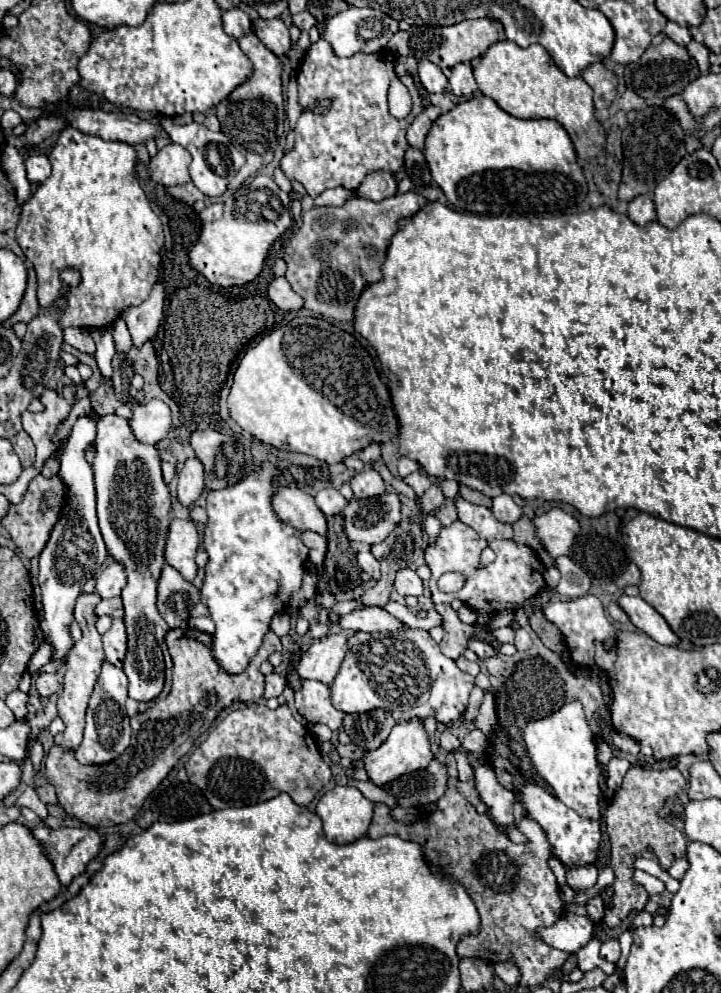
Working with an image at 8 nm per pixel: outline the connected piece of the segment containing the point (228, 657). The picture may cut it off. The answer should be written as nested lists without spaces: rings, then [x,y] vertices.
[[[264,463],[258,471],[254,471],[252,475],[248,475],[246,479],[242,479],[240,483],[236,483],[234,487],[226,487],[226,489],[220,489],[220,491],[212,491],[206,499],[206,511],[208,511],[208,523],[206,523],[206,531],[204,531],[204,539],[202,539],[202,545],[210,557],[208,565],[206,565],[206,579],[204,579],[204,585],[202,585],[202,603],[208,605],[210,609],[210,619],[216,623],[216,633],[212,635],[214,637],[214,645],[212,645],[212,651],[214,651],[214,657],[216,661],[228,671],[228,673],[242,673],[250,659],[256,655],[260,643],[262,643],[262,637],[264,633],[268,631],[270,627],[270,619],[276,615],[276,613],[282,613],[286,607],[288,607],[288,599],[292,593],[296,593],[300,589],[300,583],[302,583],[302,575],[304,575],[304,561],[308,559],[308,549],[304,547],[302,539],[300,539],[300,531],[294,529],[294,527],[288,527],[284,523],[280,523],[270,507],[270,495],[274,491],[274,481],[272,481],[272,465],[270,463]]]

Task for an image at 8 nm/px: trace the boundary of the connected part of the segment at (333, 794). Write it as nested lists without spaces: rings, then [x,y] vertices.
[[[334,787],[316,805],[316,815],[324,823],[324,835],[330,843],[346,845],[368,833],[374,803],[356,787]]]

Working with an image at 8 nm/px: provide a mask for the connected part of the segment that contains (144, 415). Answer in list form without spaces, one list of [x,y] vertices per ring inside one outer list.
[[[152,399],[148,403],[136,405],[132,411],[134,415],[130,419],[130,427],[140,443],[156,445],[166,437],[170,429],[170,409],[164,401]]]

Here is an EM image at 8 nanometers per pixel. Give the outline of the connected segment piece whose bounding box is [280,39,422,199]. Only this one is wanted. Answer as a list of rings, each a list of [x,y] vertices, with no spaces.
[[[324,39],[310,47],[298,69],[298,103],[308,107],[316,99],[330,97],[332,107],[324,115],[304,111],[298,117],[294,147],[282,157],[280,167],[290,181],[300,181],[312,199],[330,187],[356,189],[366,173],[374,169],[394,173],[400,169],[400,161],[408,147],[406,129],[422,111],[422,101],[412,77],[404,75],[402,83],[412,95],[412,111],[406,119],[392,117],[388,111],[388,85],[392,77],[394,57],[388,51],[372,55],[358,53],[338,59]]]

